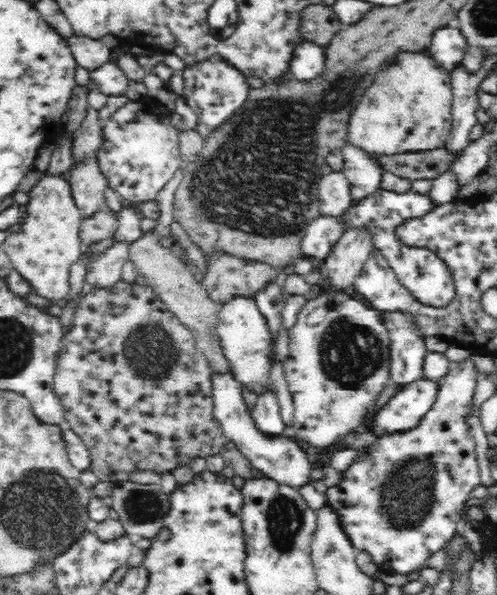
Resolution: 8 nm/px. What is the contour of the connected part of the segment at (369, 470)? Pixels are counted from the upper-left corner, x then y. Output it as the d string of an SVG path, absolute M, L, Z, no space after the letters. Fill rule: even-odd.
M469 358L452 363L448 375L437 380L439 390L435 402L416 426L374 435L374 441L360 448L350 467L342 472L342 479L327 487L326 505L336 513L341 529L354 549L358 553L366 551L378 568L388 567L400 576L418 571L455 534L470 492L480 485L476 443L470 437L468 425L468 417L477 413L472 401L476 375L478 371Z

